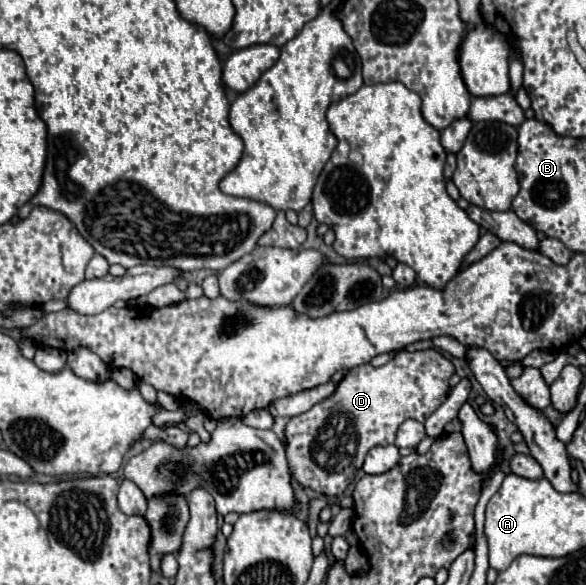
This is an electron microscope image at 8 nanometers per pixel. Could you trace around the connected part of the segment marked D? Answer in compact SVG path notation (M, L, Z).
M425 349L425 351L399 351L387 365L383 367L371 367L369 363L359 365L351 369L343 381L337 385L337 391L325 399L323 403L315 405L303 415L293 417L287 427L287 459L289 459L289 469L293 477L323 495L329 497L339 497L347 489L347 485L355 479L355 473L363 467L365 455L377 447L377 445L391 445L395 441L397 427L405 419L417 419L425 423L425 419L437 411L437 407L447 399L451 387L449 387L449 377L455 373L455 367L449 359L445 359L441 353L435 349Z

